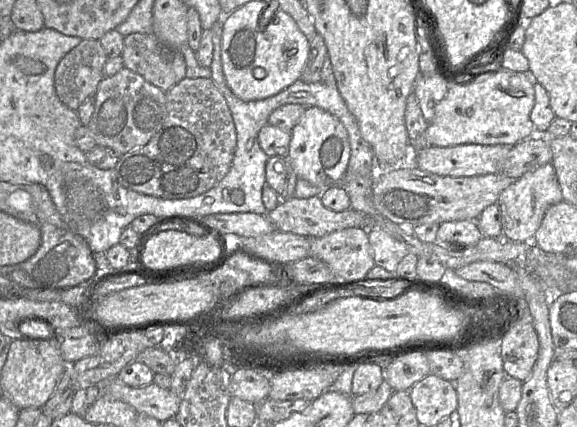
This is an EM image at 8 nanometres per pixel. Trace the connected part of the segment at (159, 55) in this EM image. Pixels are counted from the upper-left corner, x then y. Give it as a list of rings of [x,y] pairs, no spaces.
[[[153,33],[124,37],[121,54],[124,67],[166,92],[186,77],[182,53],[161,43]]]

